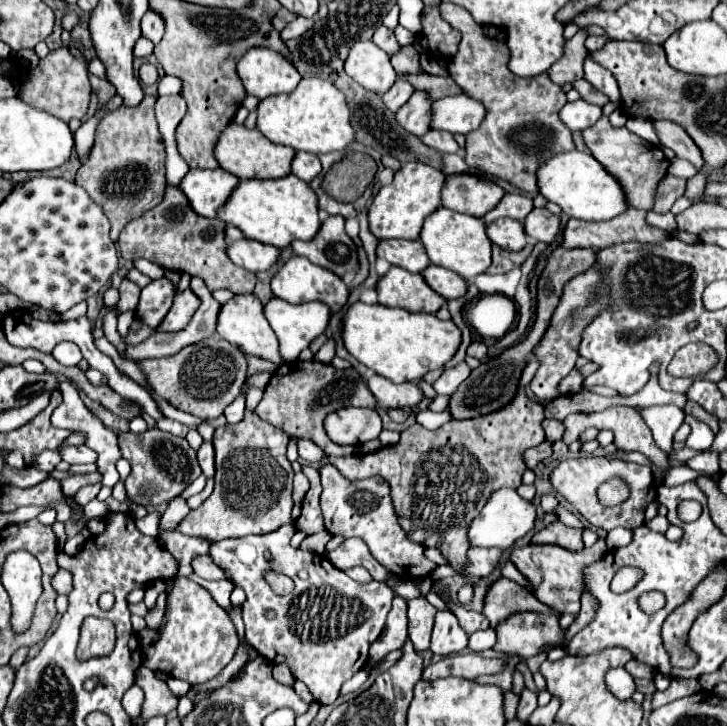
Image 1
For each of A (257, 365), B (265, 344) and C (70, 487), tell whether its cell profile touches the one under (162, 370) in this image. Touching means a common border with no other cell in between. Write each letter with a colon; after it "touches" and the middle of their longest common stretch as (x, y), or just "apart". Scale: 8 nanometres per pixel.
A: touches (247, 365)
B: touches (231, 343)
C: apart

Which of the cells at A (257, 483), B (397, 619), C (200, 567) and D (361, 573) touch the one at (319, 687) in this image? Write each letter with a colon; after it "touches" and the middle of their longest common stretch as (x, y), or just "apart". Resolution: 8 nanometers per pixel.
A: touches (253, 534)
B: touches (382, 629)
C: touches (218, 565)
D: touches (355, 580)

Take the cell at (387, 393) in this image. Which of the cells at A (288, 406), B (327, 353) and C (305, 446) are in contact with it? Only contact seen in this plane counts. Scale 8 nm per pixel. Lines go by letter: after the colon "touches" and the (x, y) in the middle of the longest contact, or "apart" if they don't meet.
A: touches (372, 392)
B: apart
C: apart

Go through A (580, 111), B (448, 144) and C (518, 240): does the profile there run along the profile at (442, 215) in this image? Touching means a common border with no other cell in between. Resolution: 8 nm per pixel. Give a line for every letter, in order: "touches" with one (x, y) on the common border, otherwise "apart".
A: apart
B: apart
C: touches (488, 236)

